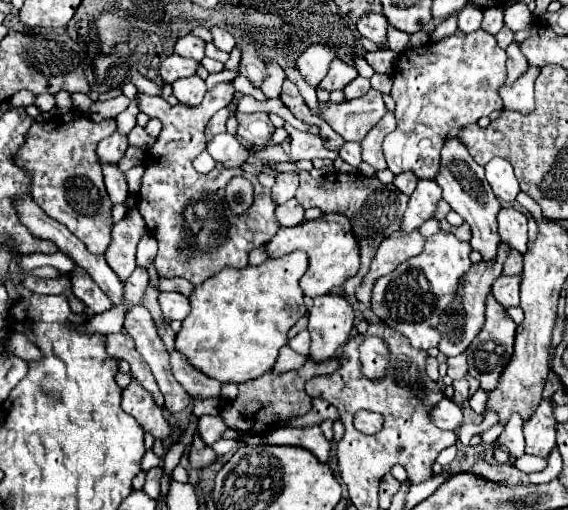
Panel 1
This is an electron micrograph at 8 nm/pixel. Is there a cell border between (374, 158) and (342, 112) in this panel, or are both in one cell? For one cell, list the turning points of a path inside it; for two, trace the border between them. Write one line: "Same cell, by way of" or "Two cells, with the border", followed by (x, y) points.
Two cells, with the border (360, 142), (365, 139), (369, 131), (388, 112)

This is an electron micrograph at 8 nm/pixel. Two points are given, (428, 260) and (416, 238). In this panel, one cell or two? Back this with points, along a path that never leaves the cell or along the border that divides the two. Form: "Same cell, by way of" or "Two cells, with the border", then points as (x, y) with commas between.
Two cells, with the border (369, 309), (374, 282), (379, 277), (392, 273), (393, 269), (397, 268), (397, 265), (404, 263), (407, 259), (421, 254), (425, 248), (426, 239)

